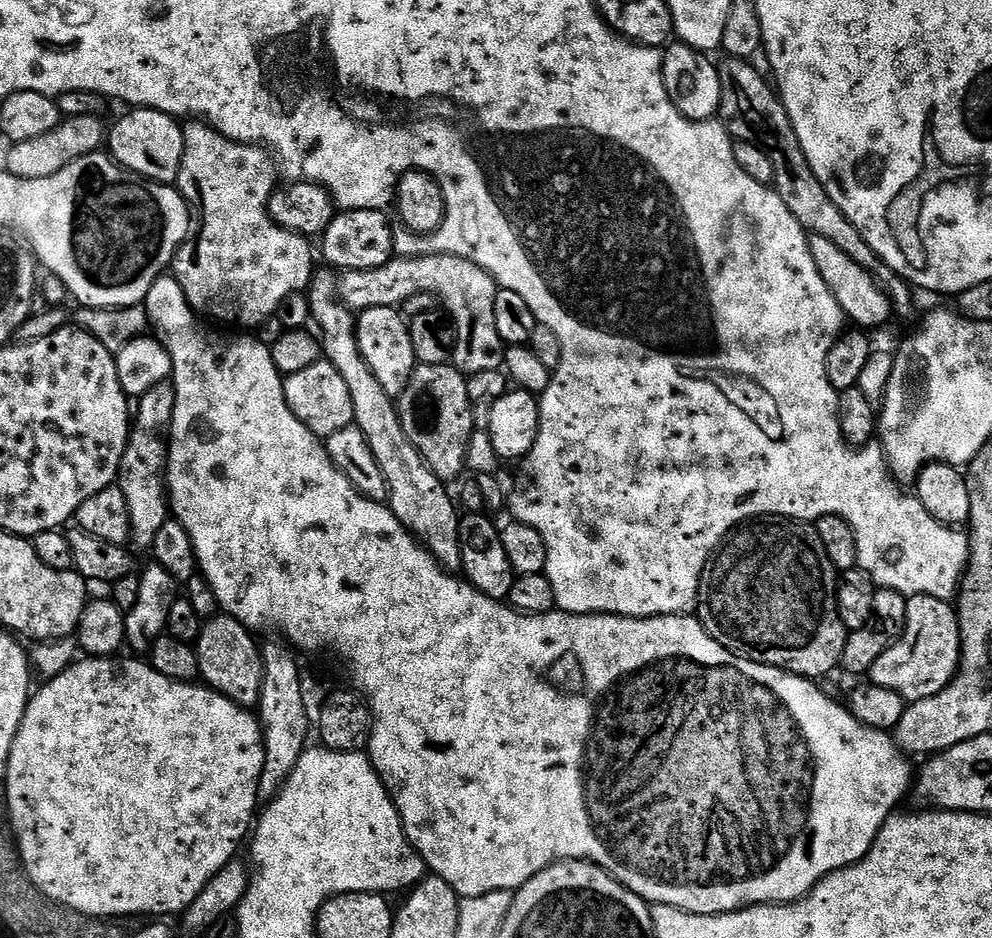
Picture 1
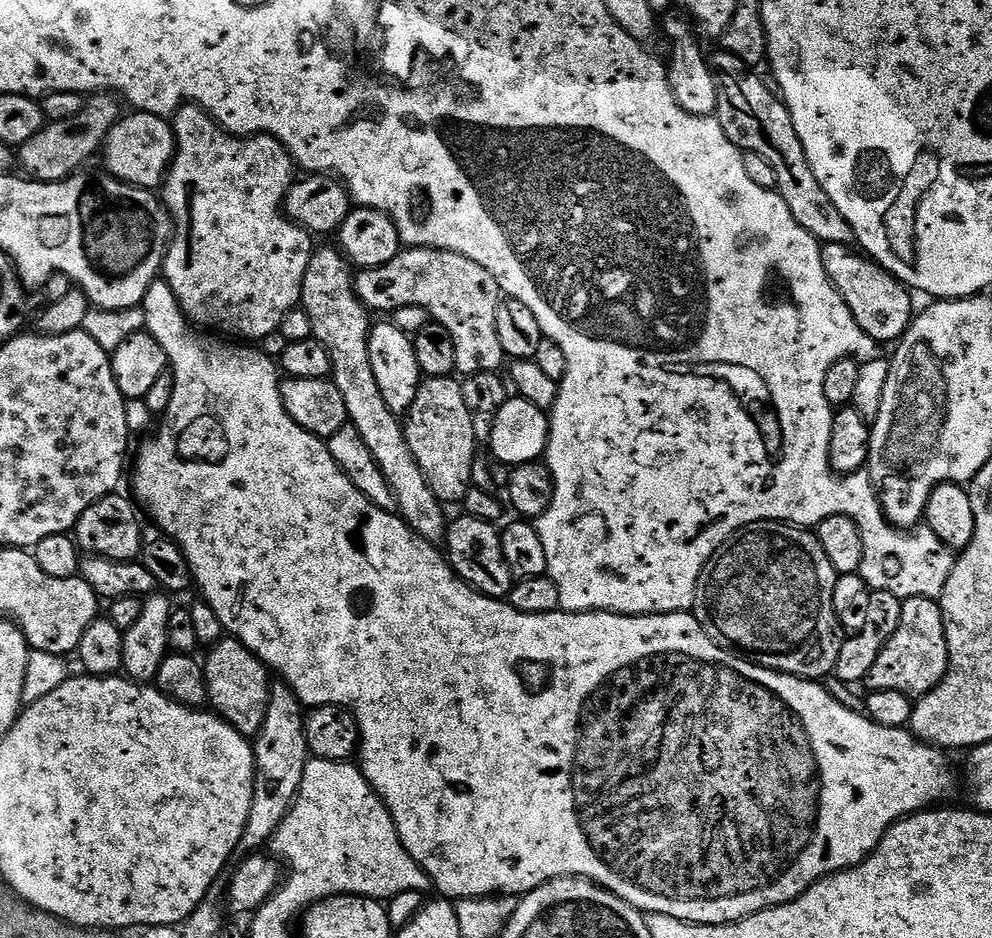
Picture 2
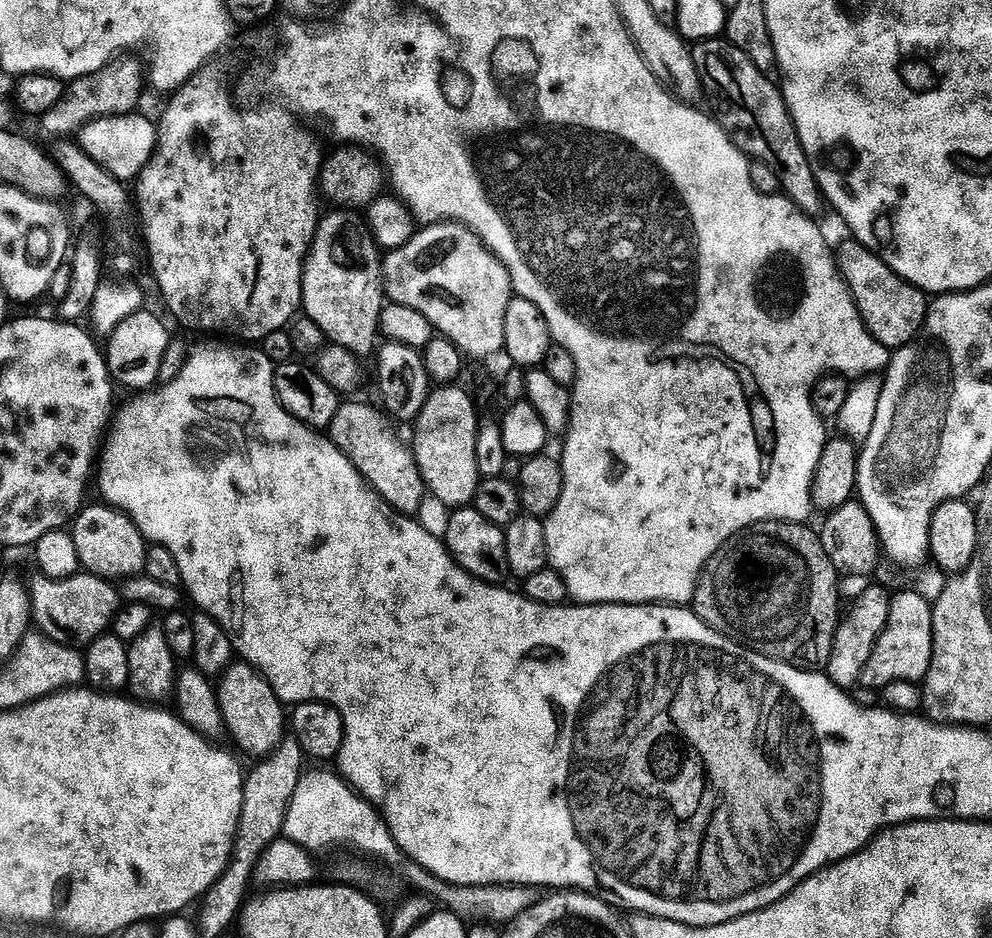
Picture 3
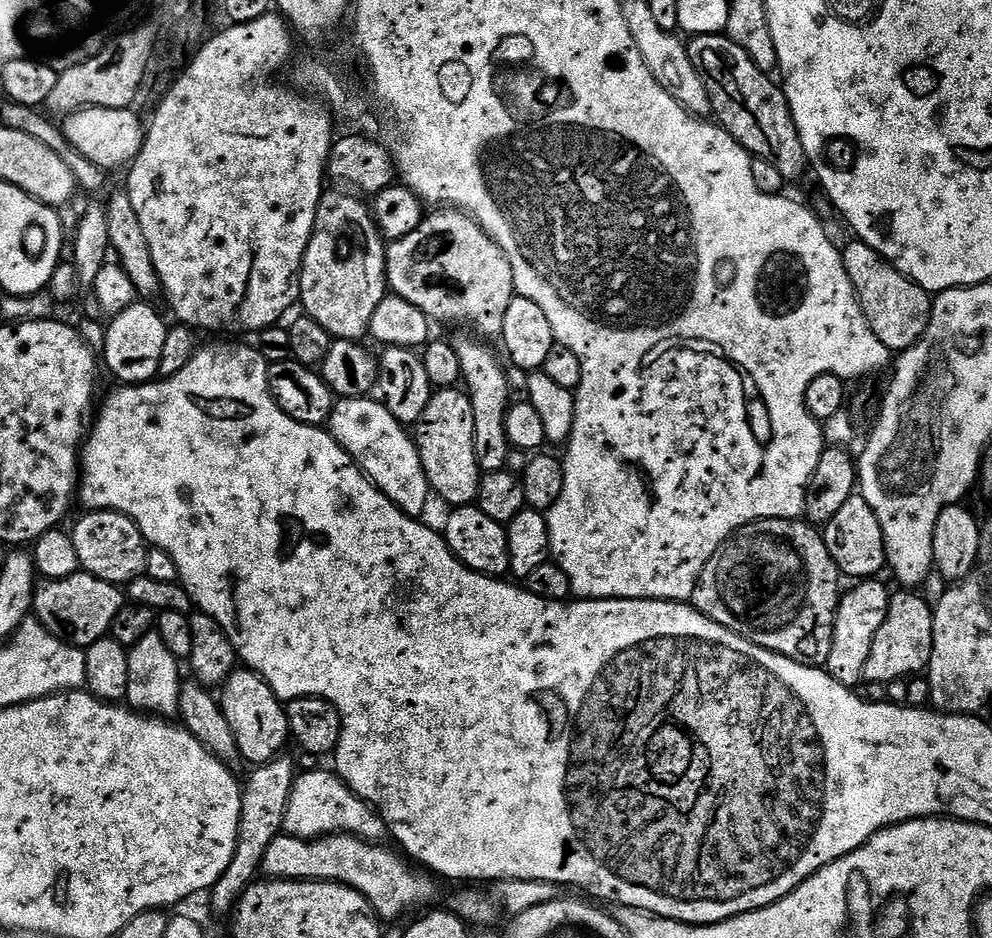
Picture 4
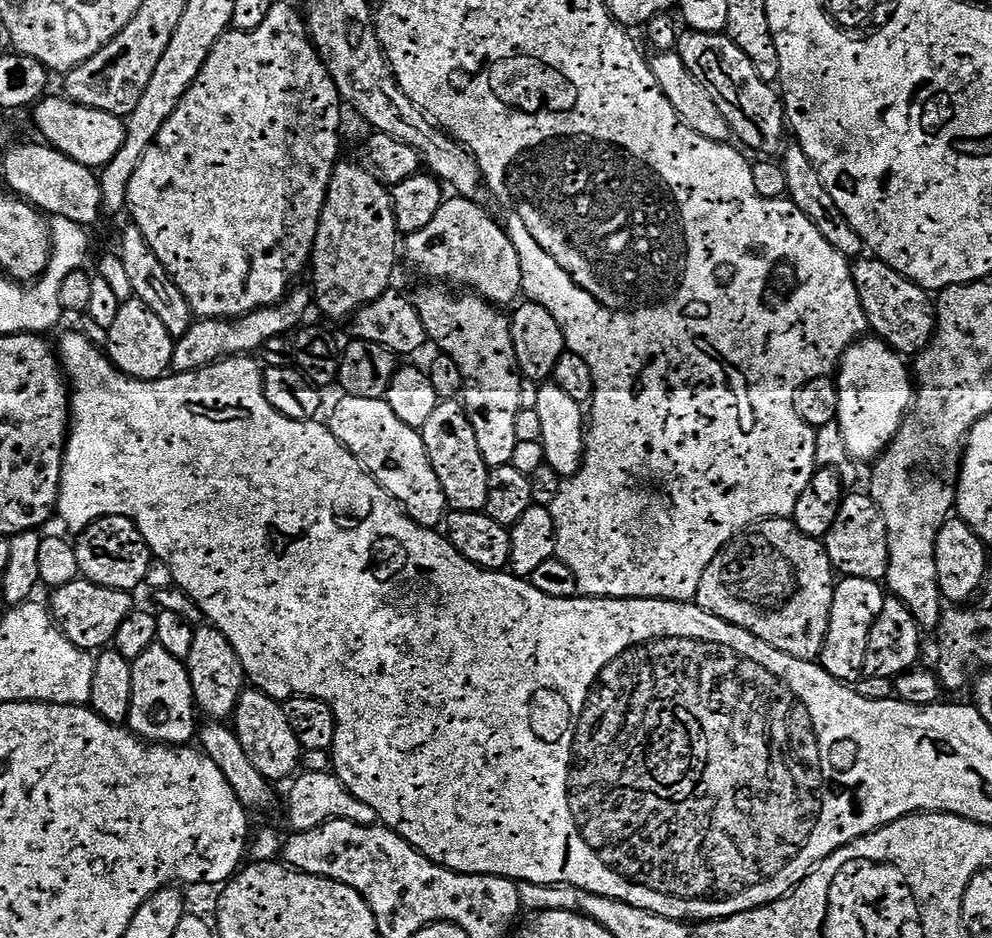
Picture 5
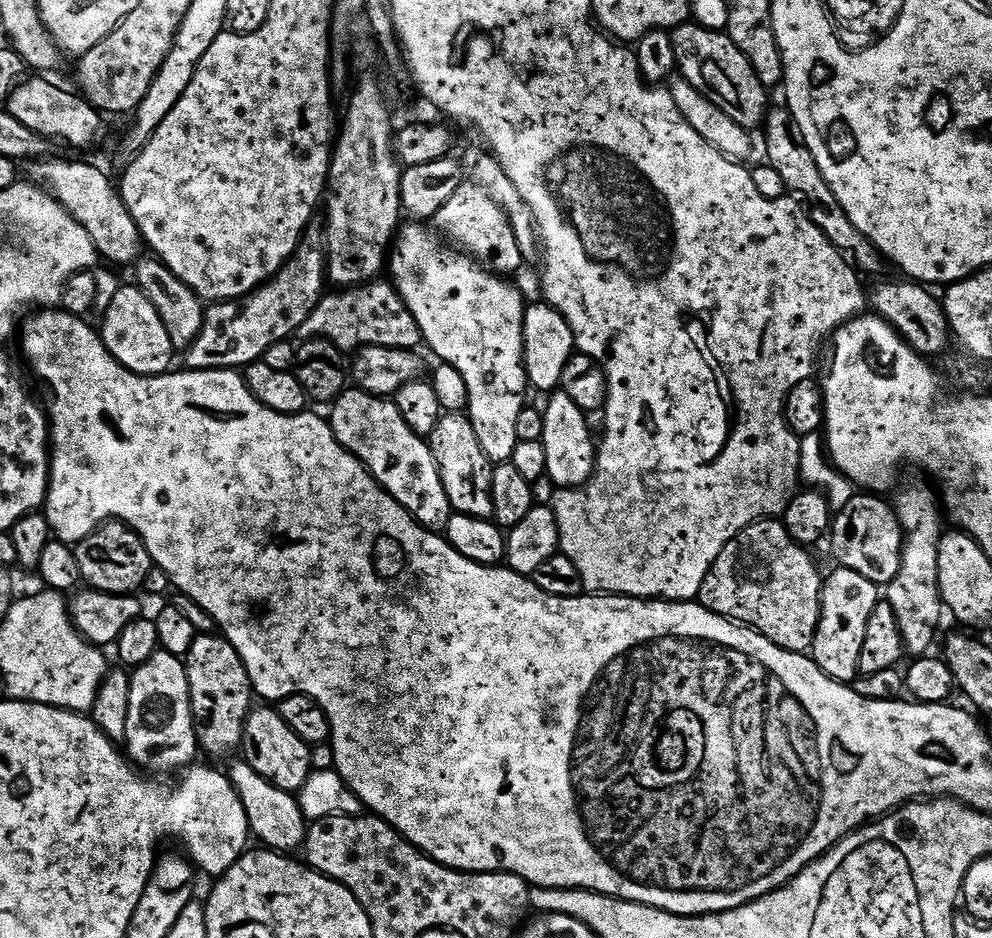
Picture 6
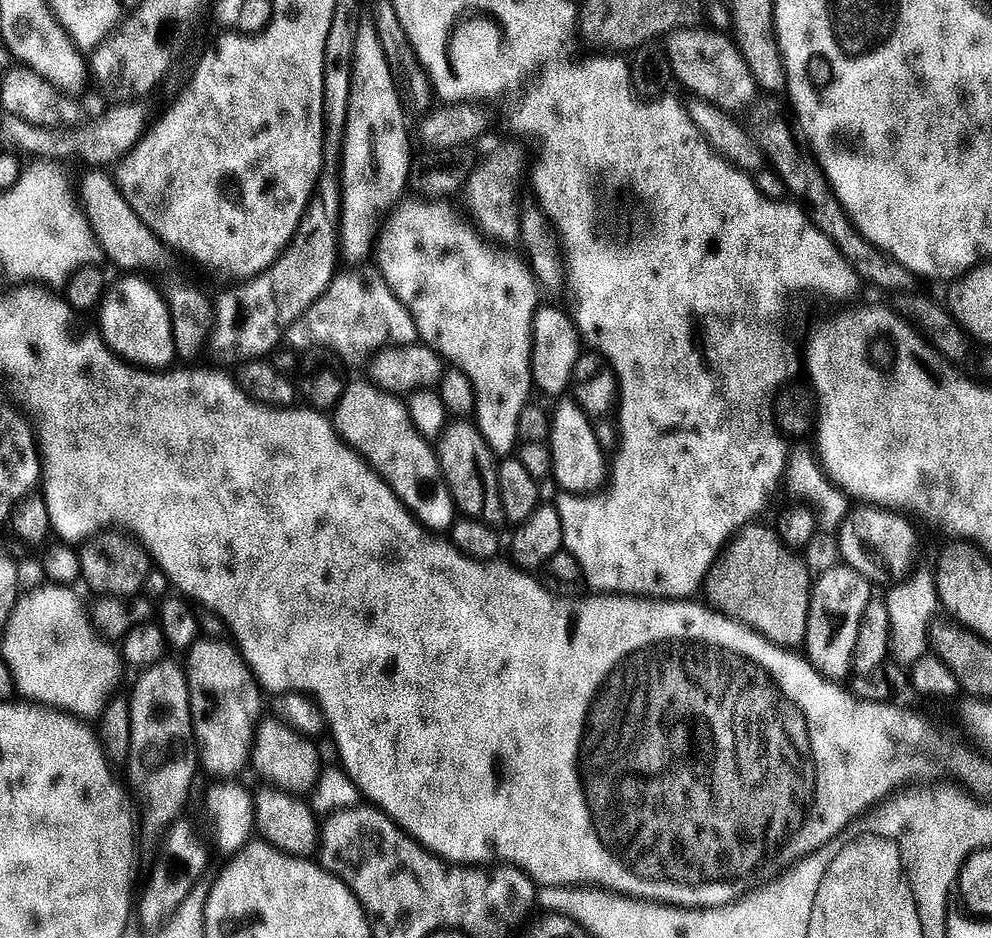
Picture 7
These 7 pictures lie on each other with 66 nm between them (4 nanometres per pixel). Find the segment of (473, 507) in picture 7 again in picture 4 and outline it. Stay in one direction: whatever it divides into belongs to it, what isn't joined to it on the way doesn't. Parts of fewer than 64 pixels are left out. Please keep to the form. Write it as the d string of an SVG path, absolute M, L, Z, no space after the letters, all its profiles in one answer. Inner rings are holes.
M459 387L433 391L424 411L424 421L415 425L414 439L429 489L436 492L448 506L468 506L480 489L481 471L476 453L474 406L467 391Z

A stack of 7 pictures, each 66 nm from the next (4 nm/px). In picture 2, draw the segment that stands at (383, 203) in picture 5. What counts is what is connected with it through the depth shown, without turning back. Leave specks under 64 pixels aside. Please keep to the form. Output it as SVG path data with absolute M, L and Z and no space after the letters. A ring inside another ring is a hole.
M332 246L332 248L320 248L317 247L313 251L310 262L306 266L306 278L304 279L304 285L302 286L302 294L300 295L302 301L302 309L305 314L309 316L310 326L312 327L312 335L319 342L319 344L324 345L326 351L332 359L332 371L330 379L333 384L338 386L338 390L342 394L342 402L346 402L346 410L348 411L348 419L350 421L351 427L358 430L358 434L362 438L362 442L366 442L366 446L370 450L372 456L376 460L376 464L379 465L382 470L384 477L386 478L388 485L391 486L393 494L396 495L396 508L398 509L399 515L402 519L407 522L409 528L412 531L417 532L417 534L424 540L430 540L433 542L440 542L445 539L446 536L446 519L444 520L444 512L446 512L445 505L440 503L438 497L430 490L430 486L426 482L426 478L422 474L422 470L418 466L418 462L414 458L414 454L410 454L410 446L406 442L404 437L404 429L402 427L401 421L398 419L397 413L390 410L390 406L386 406L386 398L382 398L382 390L378 390L378 378L374 378L374 370L370 370L370 350L368 349L368 333L372 331L373 321L368 320L370 317L369 309L365 308L363 302L360 300L360 295L356 292L356 281L354 279L354 268L350 263L347 256L340 251L339 247Z

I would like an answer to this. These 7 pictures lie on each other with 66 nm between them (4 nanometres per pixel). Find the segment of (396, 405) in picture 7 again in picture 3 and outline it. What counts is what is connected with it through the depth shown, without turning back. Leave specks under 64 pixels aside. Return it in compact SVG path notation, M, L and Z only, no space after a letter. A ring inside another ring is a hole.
M341 403L338 414L330 429L330 438L350 458L350 462L366 481L391 508L403 512L405 516L415 517L416 511L426 501L426 489L420 471L411 451L396 444L385 432L375 412L362 404Z

